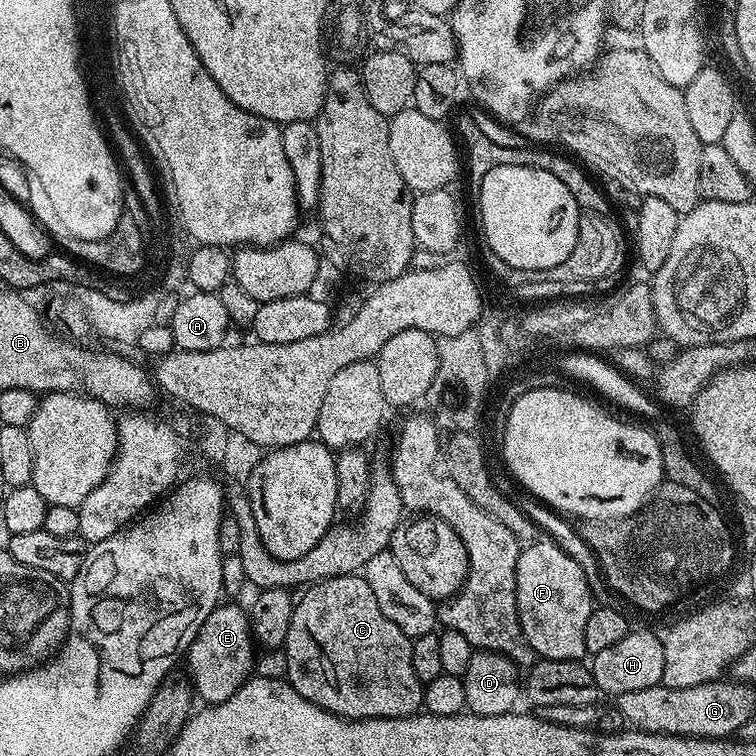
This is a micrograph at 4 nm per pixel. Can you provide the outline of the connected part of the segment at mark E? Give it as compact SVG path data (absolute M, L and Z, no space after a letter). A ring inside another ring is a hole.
M236 602L221 603L208 615L206 622L202 622L186 653L186 675L195 695L199 699L201 696L208 706L233 699L236 691L253 675L256 652L258 645L252 638L252 621L248 619L247 611Z

